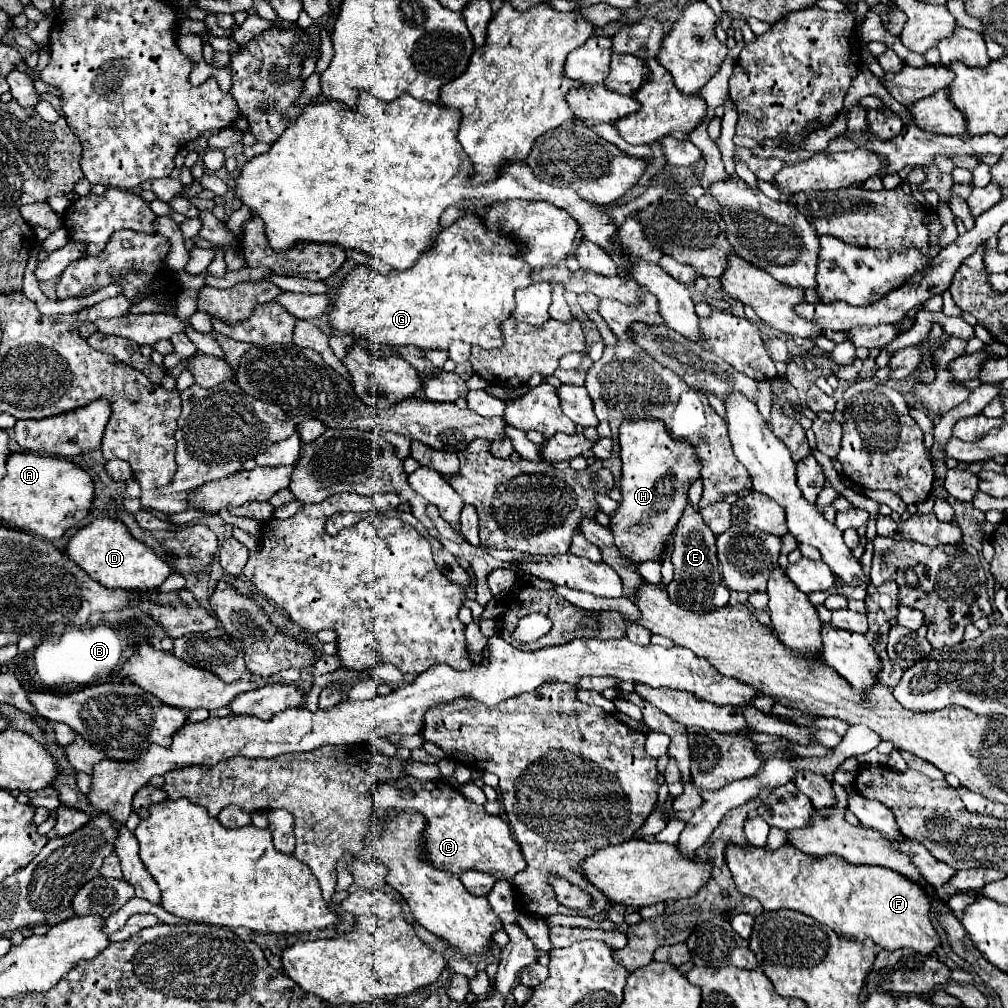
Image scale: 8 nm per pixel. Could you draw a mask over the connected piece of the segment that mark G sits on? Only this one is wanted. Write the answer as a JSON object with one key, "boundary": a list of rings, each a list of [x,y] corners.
{"boundary":[[[474,215],[460,217],[454,225],[442,229],[436,239],[434,247],[430,247],[412,269],[380,275],[366,265],[354,267],[336,291],[332,309],[326,315],[328,325],[338,333],[350,335],[354,343],[366,339],[370,343],[368,353],[374,359],[384,359],[386,351],[400,355],[400,347],[410,345],[424,353],[432,349],[446,351],[456,339],[482,349],[498,349],[498,345],[502,345],[500,323],[514,311],[514,291],[532,283],[532,269],[510,253],[510,241],[502,241],[502,237],[486,233],[486,229],[474,221]]]}

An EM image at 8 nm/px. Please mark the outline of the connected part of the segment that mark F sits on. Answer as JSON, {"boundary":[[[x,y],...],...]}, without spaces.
{"boundary":[[[784,843],[774,851],[752,845],[728,845],[726,865],[738,891],[758,899],[766,911],[800,911],[828,925],[842,937],[860,941],[870,937],[876,945],[888,951],[910,947],[928,955],[940,945],[930,921],[932,899],[920,885],[890,869],[852,865],[838,855],[812,857],[790,843]]]}

